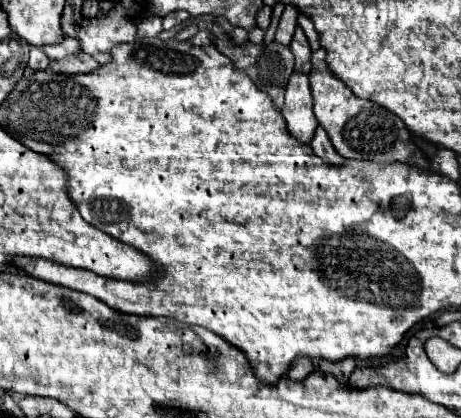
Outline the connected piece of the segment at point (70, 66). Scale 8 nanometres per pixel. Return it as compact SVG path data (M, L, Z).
M80 52L76 56L66 56L62 60L50 62L50 68L60 74L86 74L86 72L92 72L94 68L98 68L98 62L92 56Z

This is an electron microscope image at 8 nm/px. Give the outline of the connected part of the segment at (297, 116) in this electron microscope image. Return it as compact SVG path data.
M292 74L286 86L286 102L282 108L282 116L288 124L290 134L302 142L310 144L314 132L318 128L318 120L314 120L312 112L312 92L306 74Z

